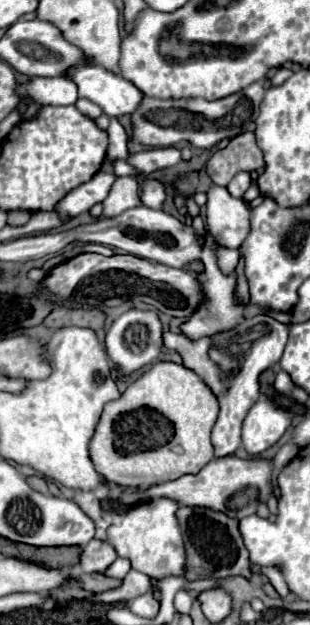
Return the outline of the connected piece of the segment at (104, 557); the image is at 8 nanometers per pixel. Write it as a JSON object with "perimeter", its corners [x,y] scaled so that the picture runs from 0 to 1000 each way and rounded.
{"perimeter":[[[294,862],[261,885],[255,907],[274,917],[319,917],[319,914],[339,914],[371,894],[377,894],[377,885],[345,866]]]}

